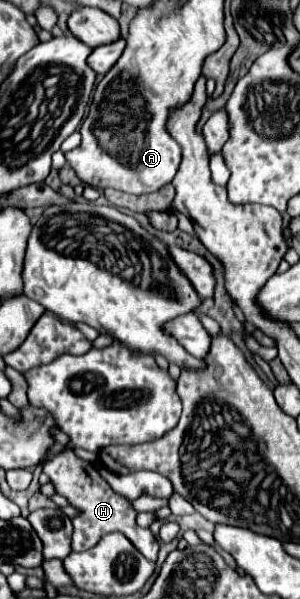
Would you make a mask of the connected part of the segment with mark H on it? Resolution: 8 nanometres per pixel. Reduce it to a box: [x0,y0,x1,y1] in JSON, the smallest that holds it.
[44,449,158,561]

